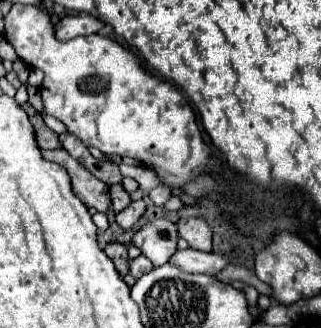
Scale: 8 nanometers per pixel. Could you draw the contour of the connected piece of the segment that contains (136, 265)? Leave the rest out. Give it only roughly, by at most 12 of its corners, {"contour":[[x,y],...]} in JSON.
{"contour":[[143,255],[131,261],[131,275],[139,279],[153,269]]}

